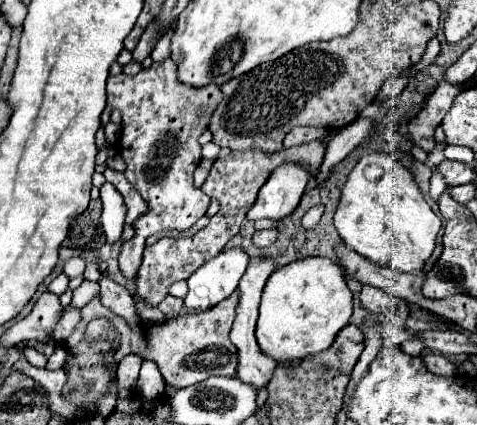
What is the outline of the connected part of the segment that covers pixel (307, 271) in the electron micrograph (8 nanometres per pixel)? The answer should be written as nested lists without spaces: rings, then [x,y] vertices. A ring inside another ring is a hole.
[[[305,257],[275,269],[267,279],[267,285],[261,297],[255,337],[259,339],[261,349],[275,361],[297,363],[307,355],[313,355],[331,347],[335,335],[349,323],[351,315],[353,315],[353,293],[347,287],[343,267],[327,257]]]

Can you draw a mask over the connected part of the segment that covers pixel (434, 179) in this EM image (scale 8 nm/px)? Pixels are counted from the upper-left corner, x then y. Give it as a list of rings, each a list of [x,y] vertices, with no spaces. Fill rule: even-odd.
[[[431,167],[431,191],[429,191],[429,195],[431,195],[431,199],[439,199],[439,195],[441,195],[441,191],[443,189],[447,189],[447,183],[443,181],[443,175],[439,173],[439,169],[437,167]]]

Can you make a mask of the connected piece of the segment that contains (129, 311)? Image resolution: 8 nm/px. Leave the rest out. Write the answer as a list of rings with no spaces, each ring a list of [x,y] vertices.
[[[101,277],[99,281],[101,285],[101,305],[107,307],[109,311],[117,313],[119,317],[123,317],[125,321],[129,321],[127,325],[129,327],[135,327],[141,323],[141,317],[137,313],[137,307],[135,307],[135,301],[131,297],[131,293],[117,285],[115,281],[111,281],[109,277]]]

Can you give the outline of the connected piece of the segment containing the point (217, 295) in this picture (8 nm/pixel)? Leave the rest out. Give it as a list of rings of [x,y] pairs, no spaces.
[[[225,247],[223,251],[219,251],[187,279],[189,293],[185,297],[185,307],[215,307],[237,289],[247,263],[249,255],[241,247]]]

